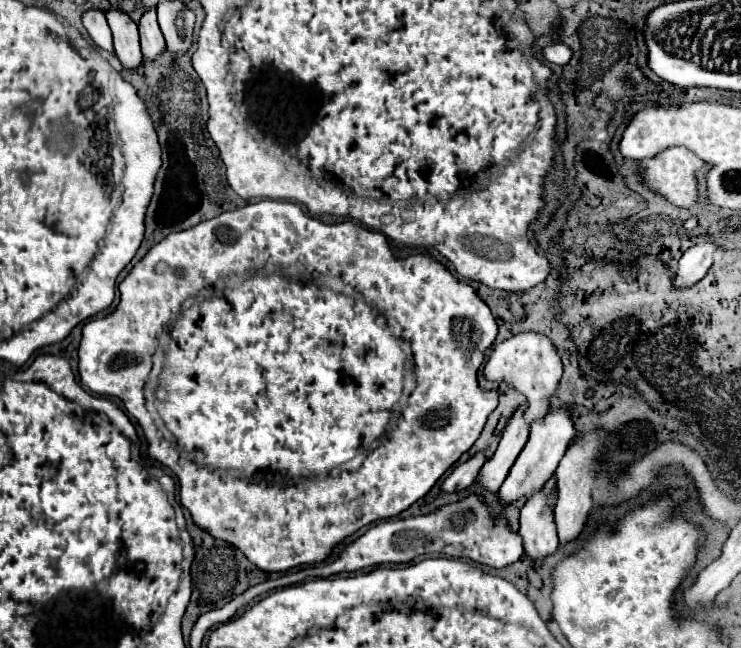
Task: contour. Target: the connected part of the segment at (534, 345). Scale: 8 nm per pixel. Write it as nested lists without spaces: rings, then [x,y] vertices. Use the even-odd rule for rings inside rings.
[[[524,332],[524,334],[512,336],[510,340],[504,340],[502,344],[498,344],[492,350],[492,354],[482,370],[482,376],[488,382],[498,382],[498,384],[502,382],[502,384],[512,386],[514,390],[524,394],[530,400],[530,404],[540,402],[540,406],[544,406],[544,400],[548,396],[552,396],[554,390],[558,388],[558,382],[562,376],[562,362],[560,362],[556,348],[552,346],[552,342],[546,336],[534,334],[534,332]]]

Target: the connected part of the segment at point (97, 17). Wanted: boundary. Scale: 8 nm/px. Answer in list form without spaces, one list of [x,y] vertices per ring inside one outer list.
[[[90,10],[82,16],[82,22],[84,22],[84,28],[88,30],[92,42],[106,50],[108,54],[114,54],[114,46],[112,46],[112,32],[110,32],[110,26],[106,22],[106,16],[104,12],[100,10]]]

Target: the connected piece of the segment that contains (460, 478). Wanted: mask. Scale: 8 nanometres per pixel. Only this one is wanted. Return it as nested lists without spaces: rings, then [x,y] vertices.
[[[476,454],[470,460],[466,460],[464,464],[456,466],[454,472],[442,482],[440,492],[442,494],[454,494],[454,492],[466,490],[474,482],[474,478],[476,478],[476,474],[484,462],[486,462],[486,458],[482,454]]]

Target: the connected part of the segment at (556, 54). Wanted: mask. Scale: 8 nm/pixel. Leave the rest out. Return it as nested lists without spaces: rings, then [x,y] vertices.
[[[550,44],[546,48],[542,48],[542,56],[544,60],[552,62],[552,64],[566,64],[570,60],[570,50],[566,50],[564,44]]]

